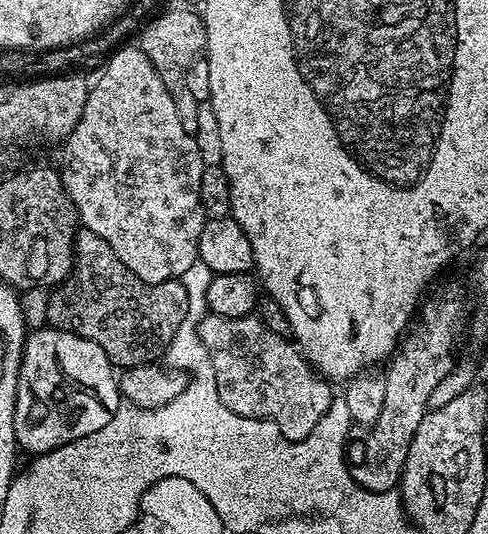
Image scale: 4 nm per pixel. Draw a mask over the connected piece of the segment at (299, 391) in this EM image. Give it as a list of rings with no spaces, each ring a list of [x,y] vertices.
[[[207,312],[198,325],[198,335],[208,348],[208,356],[212,356],[216,388],[224,408],[232,408],[240,416],[267,418],[293,442],[302,442],[320,424],[320,416],[328,412],[331,383],[302,357],[289,337],[272,332],[261,318],[233,318]]]

